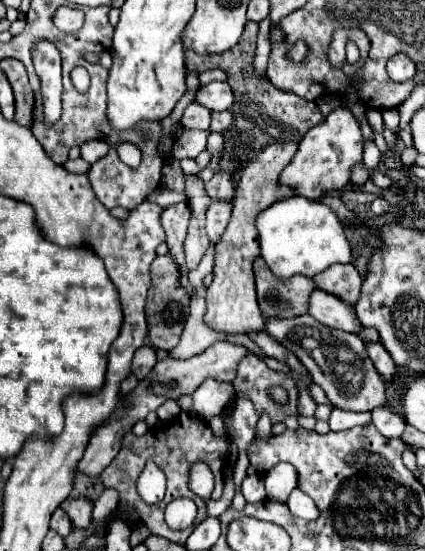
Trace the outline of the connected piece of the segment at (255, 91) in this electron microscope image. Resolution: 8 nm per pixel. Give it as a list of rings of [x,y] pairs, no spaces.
[[[248,21],[244,35],[232,51],[224,51],[224,55],[192,55],[186,51],[186,69],[190,71],[208,71],[208,69],[222,69],[228,75],[228,85],[234,93],[234,105],[230,107],[234,115],[234,125],[222,131],[224,137],[224,151],[220,155],[220,167],[216,173],[228,171],[234,175],[240,167],[250,163],[258,157],[266,145],[272,143],[300,143],[302,137],[318,123],[322,123],[322,113],[314,101],[306,101],[296,97],[292,91],[282,91],[274,87],[266,77],[256,75],[254,71],[254,53],[256,53],[256,37],[258,37],[258,23]]]

